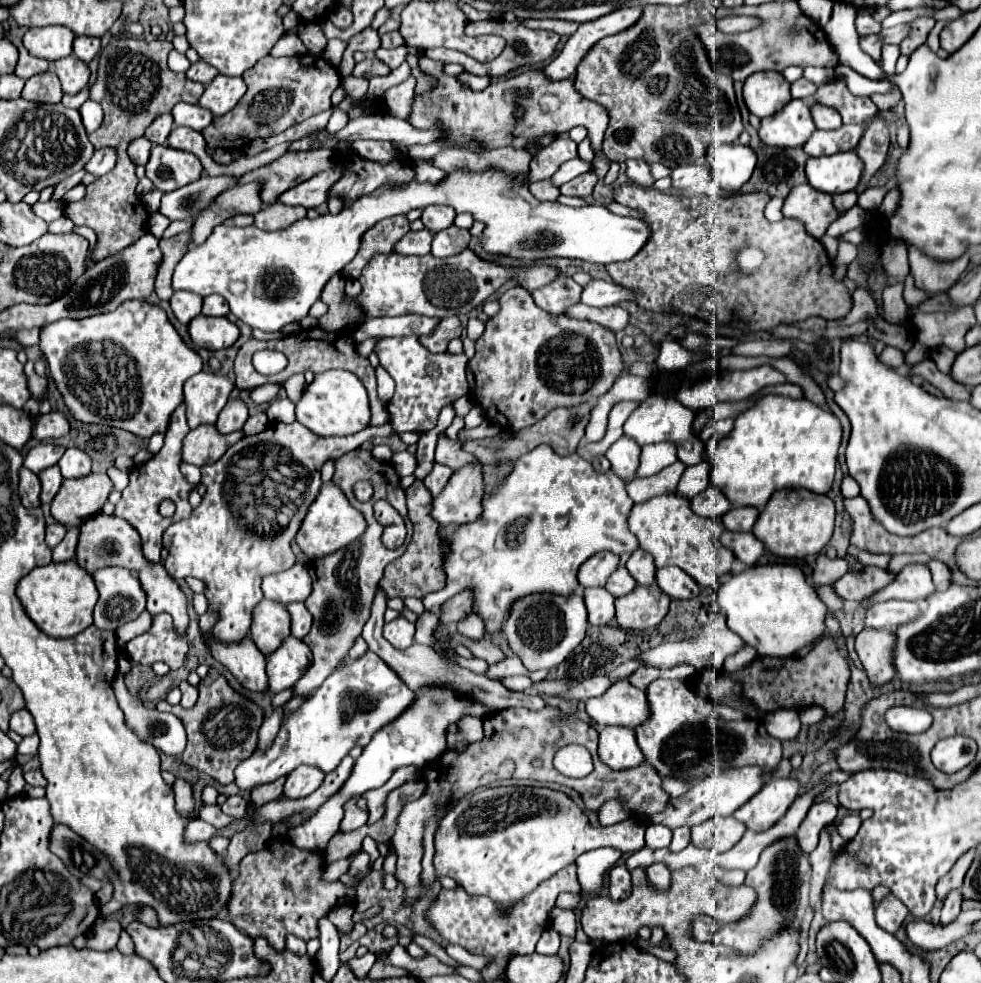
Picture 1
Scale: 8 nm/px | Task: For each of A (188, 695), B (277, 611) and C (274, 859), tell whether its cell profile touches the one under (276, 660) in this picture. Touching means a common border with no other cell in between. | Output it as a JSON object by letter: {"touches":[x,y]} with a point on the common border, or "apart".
{"A":"apart","B":{"touches":[279,645]},"C":"apart"}

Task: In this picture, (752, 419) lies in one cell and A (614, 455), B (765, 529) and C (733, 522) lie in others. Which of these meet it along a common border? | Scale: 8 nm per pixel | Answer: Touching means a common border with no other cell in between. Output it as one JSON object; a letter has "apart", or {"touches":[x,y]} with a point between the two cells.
{"A":"apart","B":{"touches":[793,486]},"C":{"touches":[747,505]}}

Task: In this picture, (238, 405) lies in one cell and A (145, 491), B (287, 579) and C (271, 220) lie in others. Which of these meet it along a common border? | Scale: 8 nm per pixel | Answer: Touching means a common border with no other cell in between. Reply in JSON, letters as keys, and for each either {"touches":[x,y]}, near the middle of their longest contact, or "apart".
{"A":"apart","B":"apart","C":"apart"}

